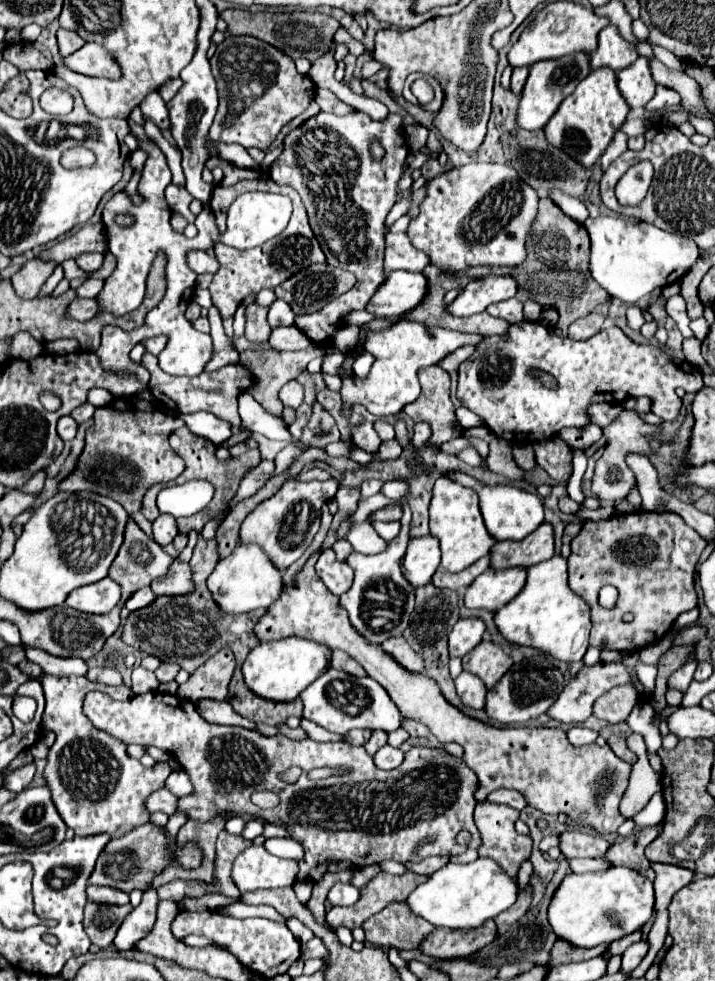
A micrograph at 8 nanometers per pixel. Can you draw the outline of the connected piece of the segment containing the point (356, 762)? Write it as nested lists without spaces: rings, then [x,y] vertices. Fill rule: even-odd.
[[[90,692],[84,700],[84,712],[92,720],[94,726],[112,732],[112,736],[122,738],[126,744],[144,744],[166,750],[172,758],[176,758],[182,768],[188,772],[196,794],[180,798],[178,808],[186,810],[192,820],[210,820],[214,816],[226,816],[228,812],[252,812],[260,814],[272,824],[288,826],[290,834],[298,838],[304,846],[306,858],[300,862],[298,880],[320,880],[326,872],[340,872],[344,868],[362,868],[376,864],[380,860],[396,860],[396,862],[420,862],[428,856],[454,856],[466,848],[478,848],[480,834],[474,824],[472,812],[476,806],[474,788],[478,786],[478,778],[466,766],[462,758],[450,756],[442,748],[426,748],[412,746],[406,752],[404,762],[396,770],[380,770],[372,762],[372,756],[366,754],[364,746],[352,746],[348,742],[314,742],[306,740],[290,740],[282,734],[264,736],[254,730],[246,730],[240,726],[218,726],[206,722],[196,706],[190,700],[182,700],[172,694],[162,692],[146,692],[142,696],[132,696],[126,702],[118,702],[102,692]],[[290,766],[300,766],[302,776],[296,784],[286,784],[278,778],[278,774]],[[304,766],[348,766],[352,768],[346,776],[332,776],[326,780],[310,780],[304,774]],[[256,790],[270,790],[280,796],[280,804],[270,810],[260,810],[252,804],[250,796]],[[460,830],[468,830],[472,840],[468,846],[460,846],[456,836]],[[424,836],[436,836],[432,844],[420,844]]]

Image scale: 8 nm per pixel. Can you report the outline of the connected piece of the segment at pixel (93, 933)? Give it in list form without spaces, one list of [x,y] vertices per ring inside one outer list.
[[[88,902],[84,908],[84,926],[92,944],[106,948],[112,944],[120,924],[132,912],[132,906],[104,906]]]

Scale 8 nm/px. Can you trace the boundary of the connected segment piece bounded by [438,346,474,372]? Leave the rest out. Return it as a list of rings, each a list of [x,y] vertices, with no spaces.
[[[462,346],[462,348],[454,350],[452,354],[448,354],[438,366],[440,366],[442,370],[446,370],[446,372],[454,372],[466,358],[470,358],[472,352],[474,352],[474,346]]]

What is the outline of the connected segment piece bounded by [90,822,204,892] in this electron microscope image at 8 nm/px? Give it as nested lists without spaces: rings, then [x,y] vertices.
[[[152,822],[138,826],[130,830],[126,836],[112,838],[110,844],[102,850],[102,856],[96,862],[96,868],[90,876],[90,884],[96,886],[112,886],[122,892],[132,892],[132,890],[148,890],[152,886],[152,880],[174,860],[178,866],[184,870],[196,870],[202,864],[202,848],[196,842],[178,842],[178,840],[168,840],[166,828],[156,826]]]

